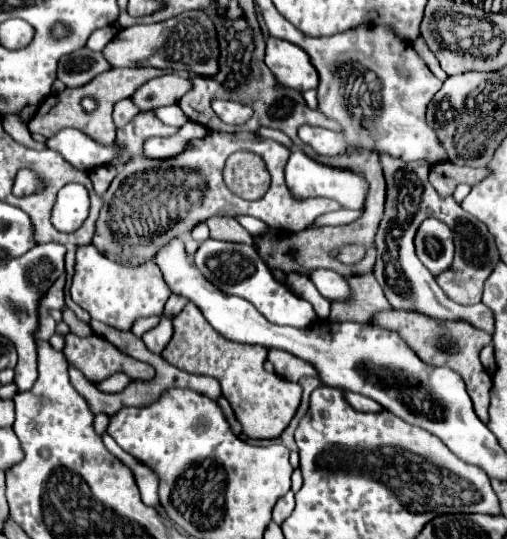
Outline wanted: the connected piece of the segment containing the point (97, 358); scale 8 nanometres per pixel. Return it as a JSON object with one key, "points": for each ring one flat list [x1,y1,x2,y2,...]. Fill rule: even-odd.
{"points":[[72,333,66,335,64,355,68,363,78,367,84,373,84,377,92,383,98,383,116,371,126,371,134,381,154,379,152,365,120,353,114,345,110,345,106,339,98,335,84,339]]}

